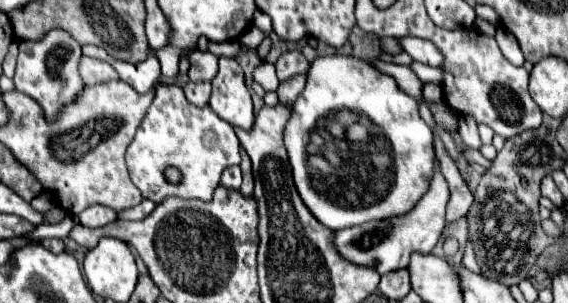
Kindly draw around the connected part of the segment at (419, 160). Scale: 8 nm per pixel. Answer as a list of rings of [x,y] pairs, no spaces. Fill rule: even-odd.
[[[331,55],[331,57],[317,57],[311,67],[309,67],[309,75],[307,75],[307,87],[303,89],[303,93],[297,97],[297,101],[293,103],[293,115],[285,127],[285,147],[289,151],[289,161],[291,161],[291,169],[293,169],[293,179],[295,185],[299,189],[299,195],[303,199],[303,203],[309,207],[309,211],[313,211],[313,215],[317,215],[317,219],[329,227],[329,229],[345,229],[345,227],[353,227],[353,225],[361,225],[373,219],[387,219],[391,215],[403,215],[407,211],[413,209],[413,205],[421,199],[421,195],[427,191],[429,179],[433,177],[433,133],[429,129],[429,125],[419,117],[417,111],[417,101],[413,97],[409,97],[407,93],[403,93],[399,89],[399,85],[395,83],[395,79],[387,73],[381,73],[379,69],[371,67],[369,63],[357,59],[357,57],[341,57],[341,55]],[[333,111],[353,111],[357,115],[365,115],[375,127],[379,127],[379,131],[385,135],[385,139],[389,141],[391,147],[391,183],[387,187],[363,187],[355,189],[355,185],[359,183],[343,183],[343,179],[339,179],[337,167],[331,165],[331,173],[329,173],[329,165],[319,163],[315,165],[315,159],[311,161],[309,157],[313,155],[311,149],[311,133],[315,131],[317,123],[331,115]],[[339,179],[339,187],[341,187],[341,197],[335,199],[335,187],[333,181]]]

